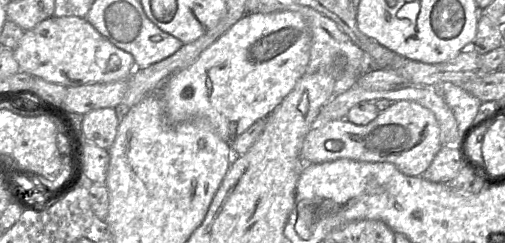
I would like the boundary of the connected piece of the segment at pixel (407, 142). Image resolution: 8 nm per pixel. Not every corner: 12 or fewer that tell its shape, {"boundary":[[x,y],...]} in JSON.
{"boundary":[[394,102],[367,125],[317,124],[303,164],[388,162],[418,177],[441,148],[434,113]]}

